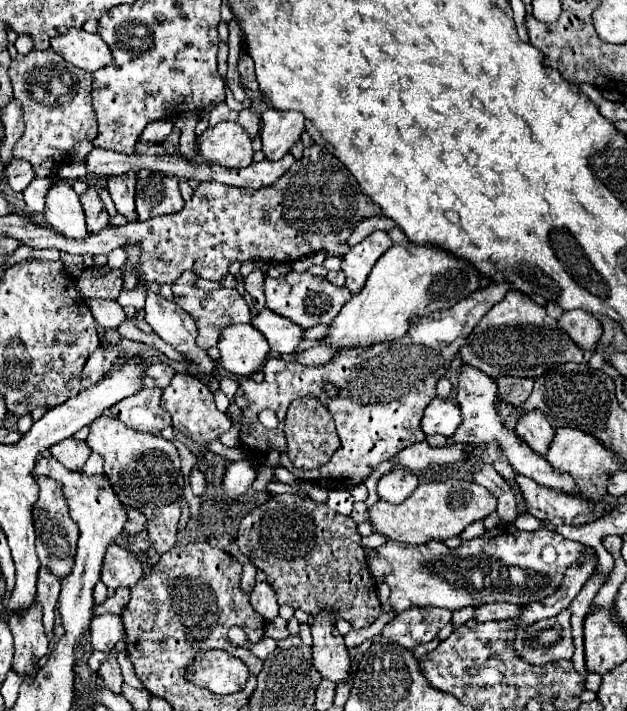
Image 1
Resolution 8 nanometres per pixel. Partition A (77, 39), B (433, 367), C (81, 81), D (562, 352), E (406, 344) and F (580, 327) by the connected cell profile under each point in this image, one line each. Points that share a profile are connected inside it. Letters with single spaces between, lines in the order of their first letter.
A
B E
C
D
F

